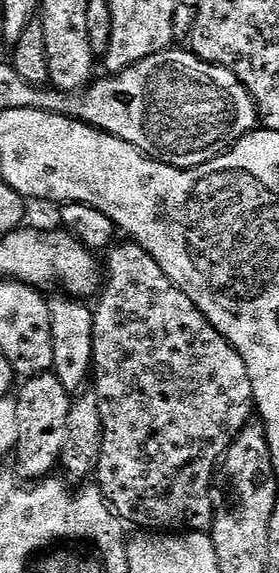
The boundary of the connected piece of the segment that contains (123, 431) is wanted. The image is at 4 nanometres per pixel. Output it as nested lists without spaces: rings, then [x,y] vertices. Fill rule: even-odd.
[[[121,241],[115,242],[113,246],[109,248],[106,263],[104,259],[104,282],[100,287],[100,294],[97,296],[98,307],[93,308],[94,313],[94,366],[92,368],[92,389],[98,395],[100,401],[100,417],[104,417],[104,445],[102,446],[102,452],[98,458],[98,466],[96,468],[96,483],[101,487],[102,494],[105,495],[106,500],[109,501],[111,507],[118,512],[119,516],[127,524],[135,523],[135,528],[138,529],[153,529],[163,533],[185,533],[187,531],[200,531],[203,533],[209,532],[210,528],[214,526],[214,509],[216,506],[216,495],[212,490],[212,484],[216,479],[216,468],[219,466],[220,460],[226,451],[232,445],[232,441],[238,436],[238,434],[246,427],[246,424],[251,422],[252,416],[255,414],[256,408],[254,406],[254,394],[252,393],[252,381],[248,377],[248,369],[244,365],[244,361],[240,357],[240,353],[237,351],[227,339],[213,327],[209,321],[204,317],[204,313],[197,305],[192,301],[192,297],[188,297],[186,291],[181,291],[178,286],[172,282],[171,279],[164,273],[164,269],[160,269],[160,265],[153,257],[150,256],[147,251],[143,249],[139,243],[133,241]]]

